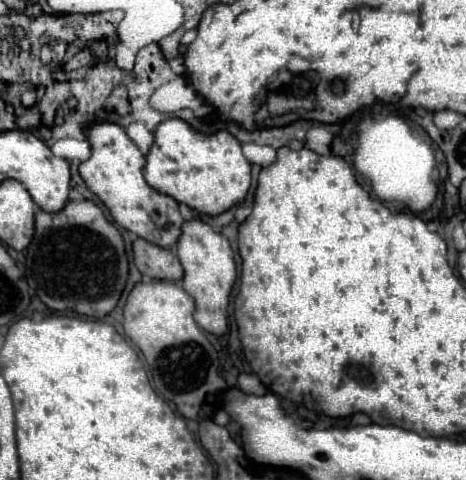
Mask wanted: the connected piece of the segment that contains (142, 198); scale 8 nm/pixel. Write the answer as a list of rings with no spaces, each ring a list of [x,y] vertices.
[[[93,122],[83,130],[83,134],[91,144],[91,156],[79,164],[79,174],[85,180],[87,188],[109,208],[113,220],[125,230],[131,230],[133,234],[157,246],[175,246],[177,238],[181,236],[183,222],[179,206],[171,196],[161,194],[147,184],[143,176],[145,156],[129,140],[125,130],[113,122]]]

